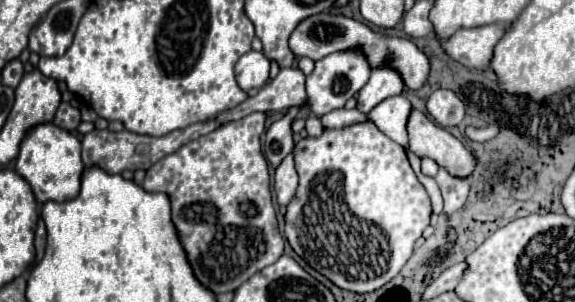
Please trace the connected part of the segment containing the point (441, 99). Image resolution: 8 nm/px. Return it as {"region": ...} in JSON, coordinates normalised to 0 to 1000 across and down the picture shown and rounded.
{"region":[[[755,298],[741,338],[744,371],[765,417],[797,417],[810,377],[803,331],[786,298]]]}

